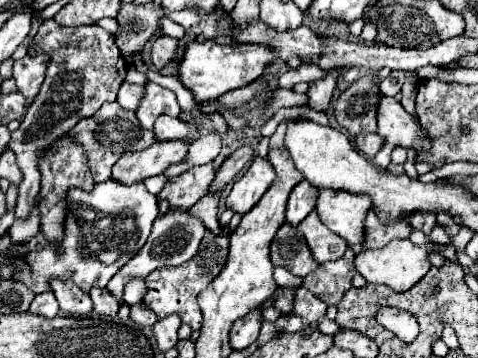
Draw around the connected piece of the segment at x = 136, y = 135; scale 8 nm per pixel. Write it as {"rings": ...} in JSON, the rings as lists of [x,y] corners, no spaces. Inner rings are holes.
{"rings":[[[118,102],[102,104],[102,108],[94,116],[78,122],[66,136],[76,140],[76,144],[82,144],[82,148],[86,150],[88,168],[90,168],[90,172],[92,172],[96,182],[104,182],[104,180],[110,178],[112,166],[116,164],[116,160],[122,154],[132,152],[132,150],[144,150],[144,148],[148,148],[148,146],[152,146],[156,142],[154,132],[144,130],[140,126],[136,114],[126,110],[126,108],[122,108]]]}

